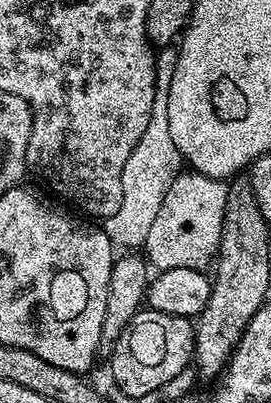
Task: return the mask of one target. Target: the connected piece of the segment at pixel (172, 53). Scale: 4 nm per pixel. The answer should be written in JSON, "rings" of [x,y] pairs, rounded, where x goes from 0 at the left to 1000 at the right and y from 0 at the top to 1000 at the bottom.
{"rings":[[[646,112],[598,114],[576,134],[572,226],[550,315],[535,315],[535,335],[520,335],[506,365],[491,365],[491,385],[461,395],[461,424],[446,434],[446,514],[373,558],[413,610],[458,608],[450,615],[469,623],[539,610],[550,563],[565,563],[565,543],[579,543],[579,524],[594,524],[594,504],[609,504],[624,464],[638,464],[668,427],[661,370],[624,330],[624,226],[657,144],[661,122]]]}

